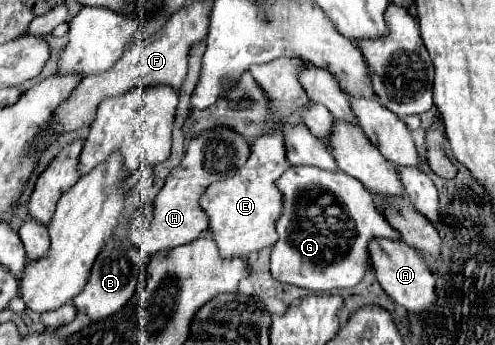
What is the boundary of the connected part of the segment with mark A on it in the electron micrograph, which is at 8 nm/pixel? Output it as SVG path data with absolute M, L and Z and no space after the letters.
M386 239L370 241L370 265L374 267L380 287L398 305L406 307L406 311L422 313L430 309L432 303L436 303L436 289L434 289L436 281L426 265L426 257L422 257L418 249L410 249L410 245L406 245L404 241L386 241Z

